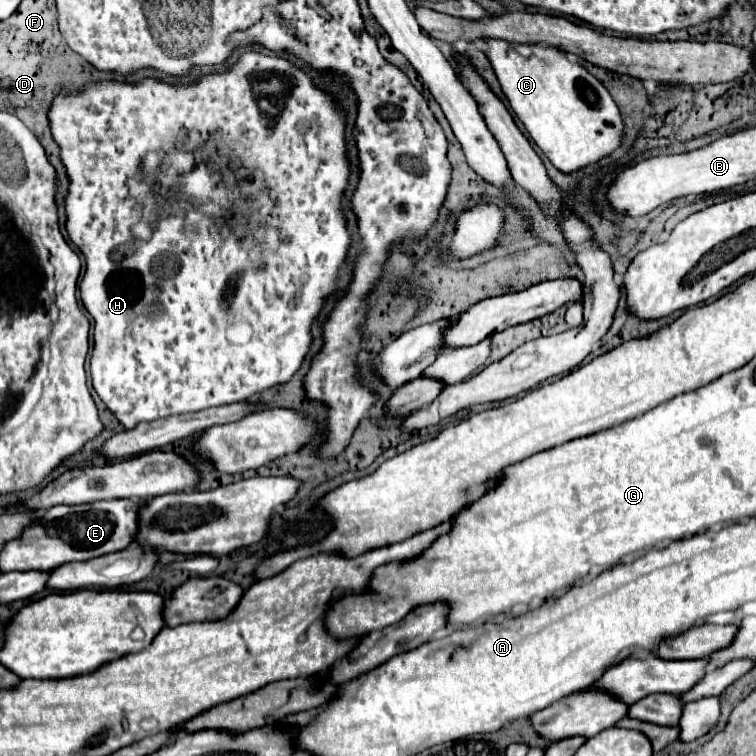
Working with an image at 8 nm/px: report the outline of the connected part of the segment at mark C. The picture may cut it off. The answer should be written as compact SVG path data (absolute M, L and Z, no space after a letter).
M496 39L486 43L488 59L516 117L558 171L570 175L602 161L622 145L626 133L620 111L604 85L582 65L568 61L556 47L512 45Z

